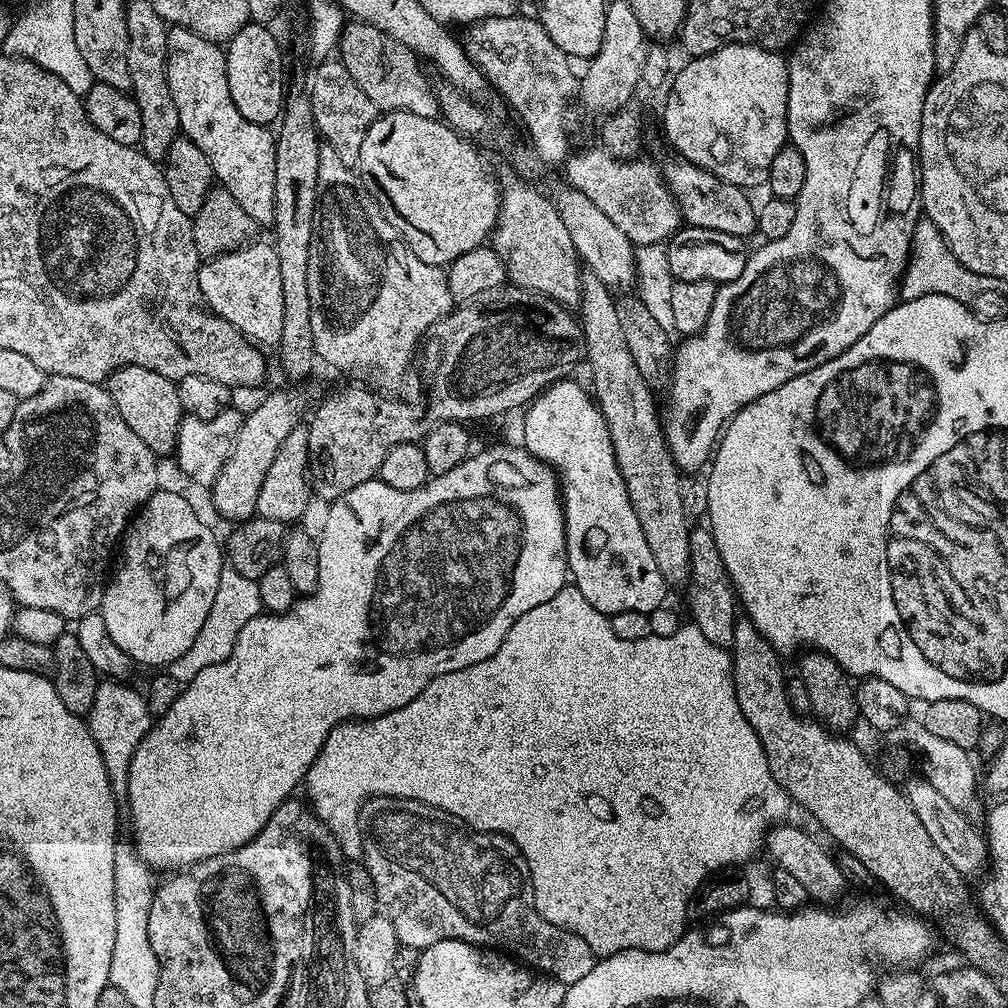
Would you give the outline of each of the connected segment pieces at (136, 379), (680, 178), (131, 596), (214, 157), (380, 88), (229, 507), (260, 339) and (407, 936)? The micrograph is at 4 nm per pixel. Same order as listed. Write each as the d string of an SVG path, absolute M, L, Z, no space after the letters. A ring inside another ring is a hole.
M127 364L108 377L106 387L118 414L122 414L122 422L126 422L126 426L130 426L130 430L134 430L134 434L138 434L157 457L175 453L180 421L186 416L177 381L154 370L146 370L146 366Z
M684 157L670 158L662 166L664 181L667 182L668 189L671 190L680 208L681 217L687 225L700 229L719 230L741 238L748 238L748 235L757 231L758 214L745 189L718 179L716 175L710 174L697 164L690 163Z
M157 490L132 517L122 537L124 553L120 556L120 565L116 573L115 568L111 573L98 609L115 644L126 650L137 665L149 664L156 668L152 670L172 664L174 658L182 658L194 646L194 638L198 638L198 630L202 630L202 622L206 622L210 606L214 606L222 567L222 544L216 541L217 533L194 514L183 491L170 491L174 490Z
M175 26L168 29L164 49L164 73L174 106L178 106L181 133L194 142L202 154L206 154L219 187L225 188L233 196L234 202L238 202L238 206L250 214L253 225L271 225L276 137L265 125L250 122L238 114L238 106L234 106L234 98L230 98L225 49L217 41L202 38L189 28Z
M357 20L347 21L340 33L338 58L346 66L350 78L358 83L362 92L374 102L378 110L410 112L423 117L439 115L439 101L436 101L434 92L430 93L430 86L419 64L421 61L417 53L390 38L373 24Z
M272 390L264 402L245 415L233 449L230 450L229 457L226 458L216 480L210 485L214 506L225 521L251 520L256 515L258 490L262 490L266 470L270 470L274 458L278 458L278 450L282 442L286 442L286 434L290 434L290 430L294 430L301 423L300 415L303 412L304 400L298 393Z
M249 242L205 259L198 270L204 303L257 345L279 345L282 338L282 270L271 243Z
M393 796L369 799L362 808L362 863L376 891L376 907L394 926L401 945L423 950L443 940L461 940L511 954L519 963L545 977L570 985L582 982L598 959L578 938L542 918L534 902L530 866L512 840L494 832L477 832L440 808Z

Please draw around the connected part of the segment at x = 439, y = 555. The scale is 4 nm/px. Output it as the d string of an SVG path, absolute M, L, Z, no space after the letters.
M500 444L497 448L488 448L485 452L478 453L477 456L475 454L469 455L460 465L456 465L452 470L440 475L433 475L416 489L395 489L379 478L368 480L362 482L361 485L354 486L348 493L344 493L336 500L331 501L327 508L328 513L324 516L324 529L318 532L316 541L318 546L318 582L316 583L316 589L313 592L301 595L290 610L275 614L261 614L250 618L250 622L246 622L246 626L242 626L242 630L232 647L230 658L219 660L214 666L206 666L206 670L198 670L196 677L190 683L183 685L180 697L174 702L172 709L153 723L152 728L146 734L146 738L142 738L138 750L134 750L134 758L130 758L128 798L126 801L128 816L132 819L132 837L130 837L130 840L138 855L153 870L159 870L159 868L183 870L190 864L197 864L199 860L214 858L218 854L226 854L230 850L238 850L243 844L251 842L260 833L262 826L266 826L266 822L270 822L274 810L278 810L278 806L282 806L285 800L295 793L292 791L299 786L300 780L302 784L302 781L307 777L310 766L314 762L314 758L318 758L318 750L322 750L322 742L326 742L330 730L334 730L340 724L347 724L350 720L372 720L376 716L398 710L402 706L406 706L406 702L414 702L414 698L418 698L418 694L422 694L422 690L426 690L426 686L430 686L430 682L434 678L438 678L442 674L450 674L450 670L462 670L466 666L474 666L474 662L486 662L486 658L490 658L490 654L494 654L494 650L498 650L498 646L502 646L510 626L514 626L514 622L518 622L518 618L522 618L522 614L526 614L526 610L534 610L534 606L538 606L542 602L550 602L550 598L554 598L554 594L558 594L558 590L565 588L570 580L568 559L566 558L564 506L558 491L557 473L549 465L545 464L543 460L538 459L536 456L531 456L527 448L523 446L511 448L508 444Z

